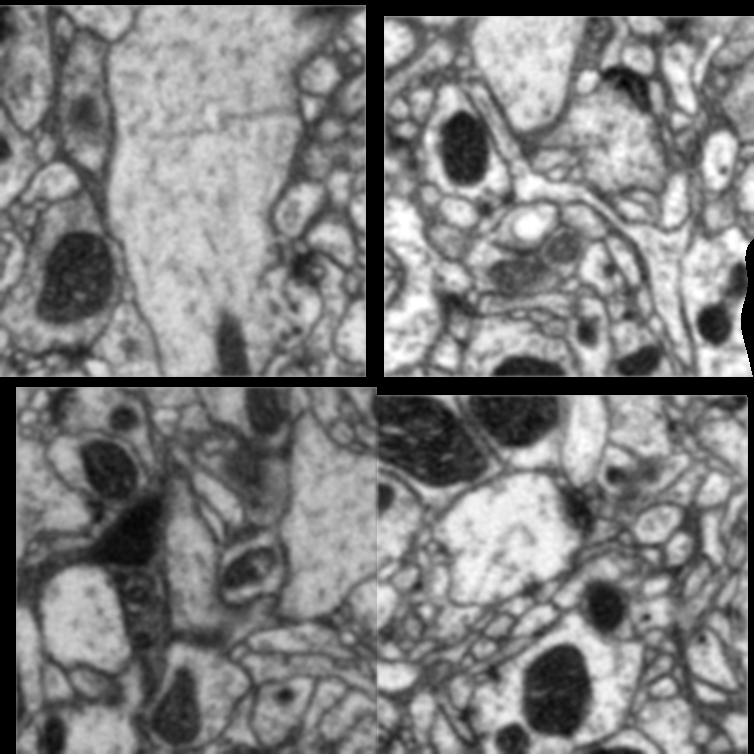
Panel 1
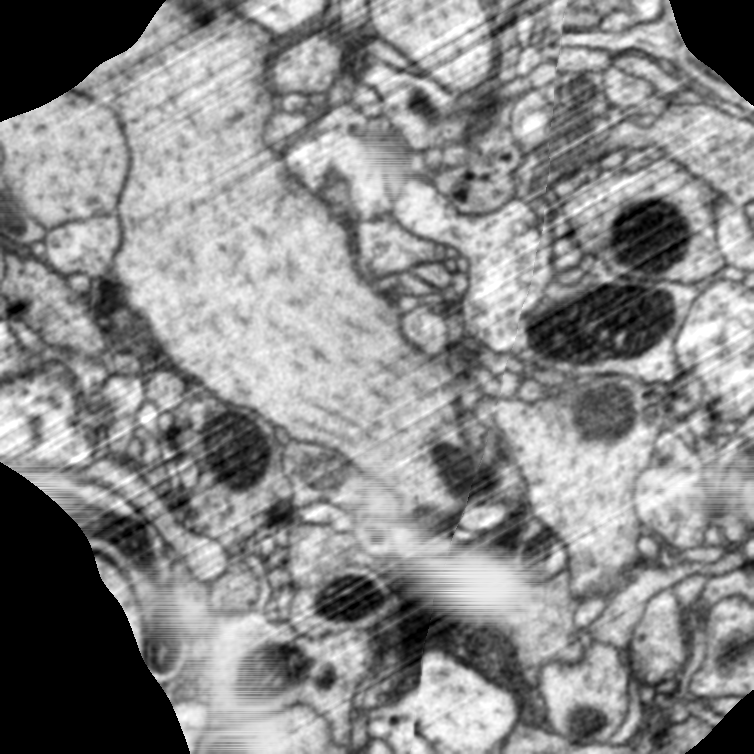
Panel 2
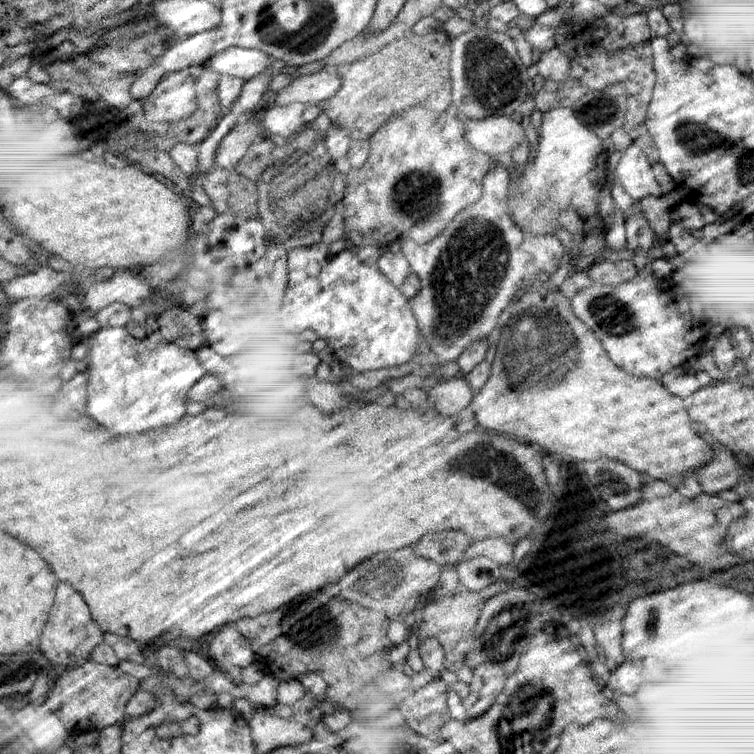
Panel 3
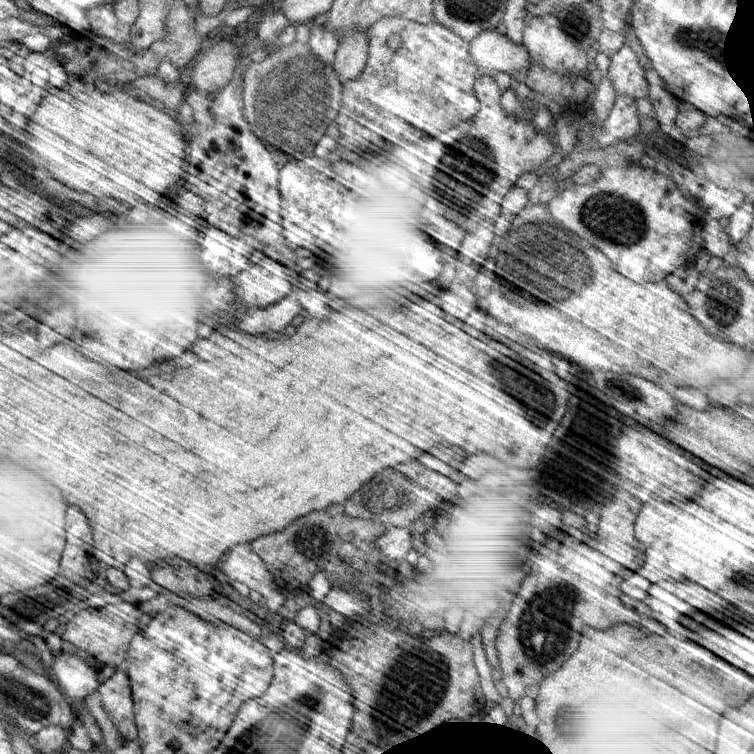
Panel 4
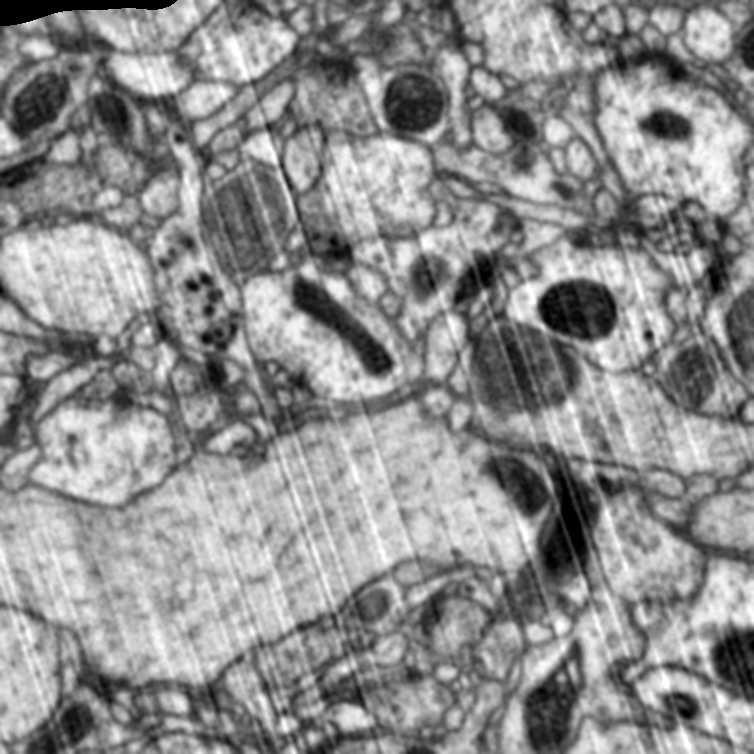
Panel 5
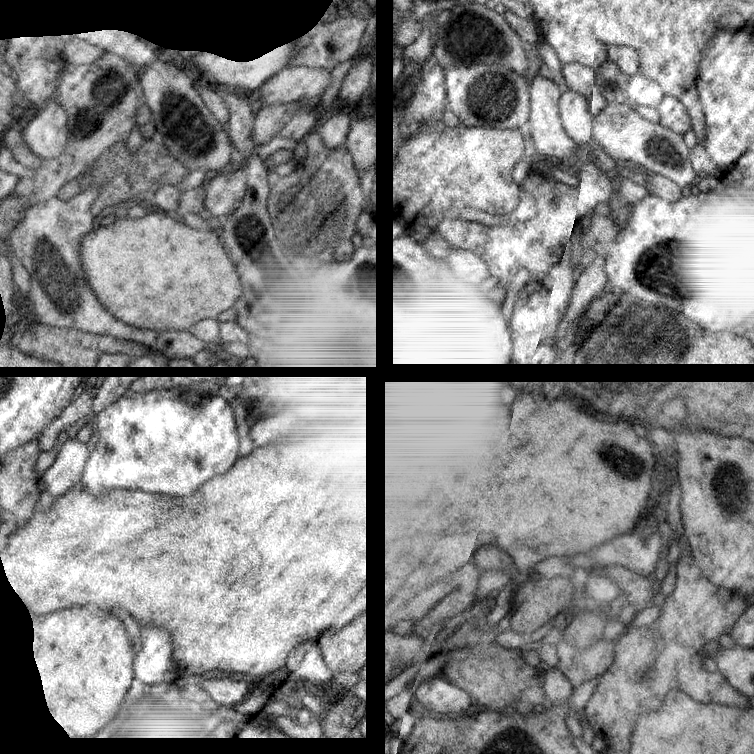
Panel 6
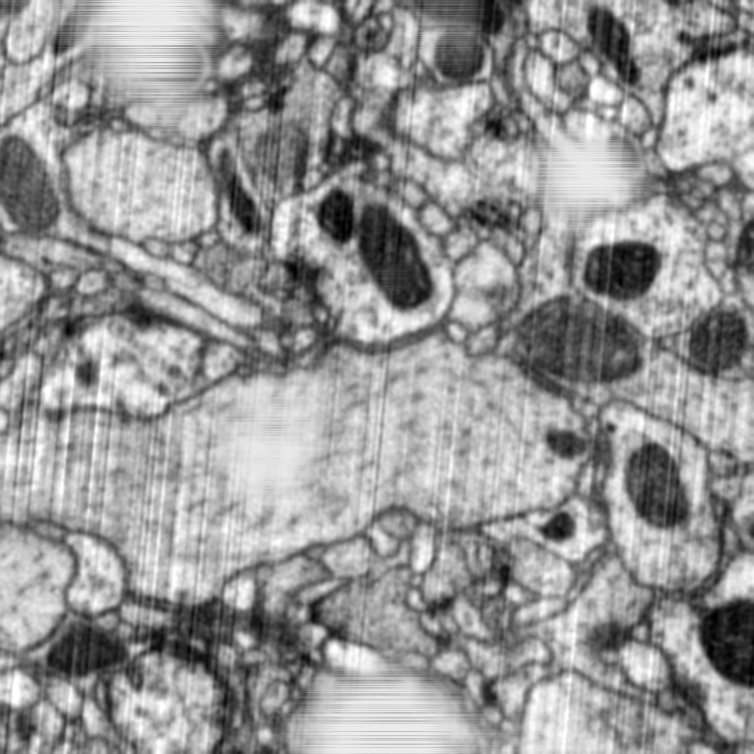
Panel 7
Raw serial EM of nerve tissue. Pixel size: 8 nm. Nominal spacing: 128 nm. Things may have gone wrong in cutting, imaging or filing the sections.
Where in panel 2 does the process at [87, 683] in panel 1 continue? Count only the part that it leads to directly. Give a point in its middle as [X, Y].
[527, 744]

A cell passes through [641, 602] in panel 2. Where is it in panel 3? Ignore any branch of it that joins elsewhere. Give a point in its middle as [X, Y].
[724, 473]

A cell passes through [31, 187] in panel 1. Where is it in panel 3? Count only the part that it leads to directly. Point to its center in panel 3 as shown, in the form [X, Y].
[229, 647]

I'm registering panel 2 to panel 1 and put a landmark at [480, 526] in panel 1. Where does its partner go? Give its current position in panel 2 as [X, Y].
[704, 357]

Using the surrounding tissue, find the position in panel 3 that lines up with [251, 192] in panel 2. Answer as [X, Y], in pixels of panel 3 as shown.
[127, 464]

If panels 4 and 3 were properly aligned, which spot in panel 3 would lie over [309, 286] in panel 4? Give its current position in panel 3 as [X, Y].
[308, 366]

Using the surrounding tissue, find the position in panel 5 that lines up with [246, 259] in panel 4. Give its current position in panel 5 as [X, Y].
[217, 383]

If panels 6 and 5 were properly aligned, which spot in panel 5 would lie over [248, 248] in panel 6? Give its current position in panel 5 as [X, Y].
[177, 251]

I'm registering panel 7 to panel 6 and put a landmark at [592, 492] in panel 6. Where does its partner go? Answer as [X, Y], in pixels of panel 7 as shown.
[518, 468]

